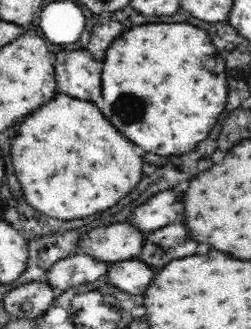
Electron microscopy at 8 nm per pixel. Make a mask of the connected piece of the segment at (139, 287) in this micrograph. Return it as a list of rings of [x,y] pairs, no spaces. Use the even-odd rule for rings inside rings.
[[[138,258],[109,264],[102,282],[118,291],[130,294],[142,294],[144,288],[152,282],[154,272]]]

